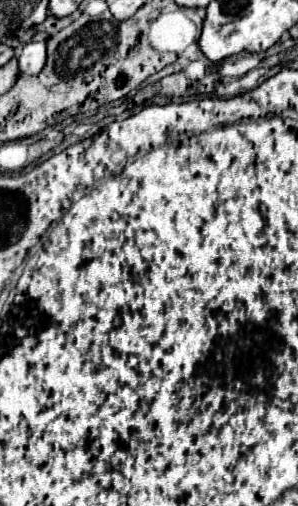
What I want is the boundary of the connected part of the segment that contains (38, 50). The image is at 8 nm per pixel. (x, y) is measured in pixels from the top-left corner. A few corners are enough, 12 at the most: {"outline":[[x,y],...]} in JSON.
{"outline":[[29,42],[19,54],[21,74],[39,74],[47,42]]}

